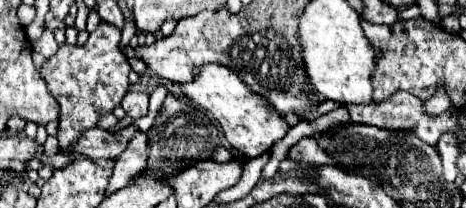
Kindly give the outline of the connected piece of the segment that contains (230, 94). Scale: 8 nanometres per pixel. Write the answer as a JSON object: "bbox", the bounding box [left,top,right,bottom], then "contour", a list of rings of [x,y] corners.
{"bbox":[183,64,289,158],"contour":[[[205,64],[193,82],[183,84],[183,94],[193,98],[199,106],[207,108],[219,120],[229,144],[247,158],[263,154],[289,130],[285,118],[271,110],[269,102],[261,94],[249,90],[249,86],[245,86],[245,82],[241,82],[241,78],[227,66]]]}

